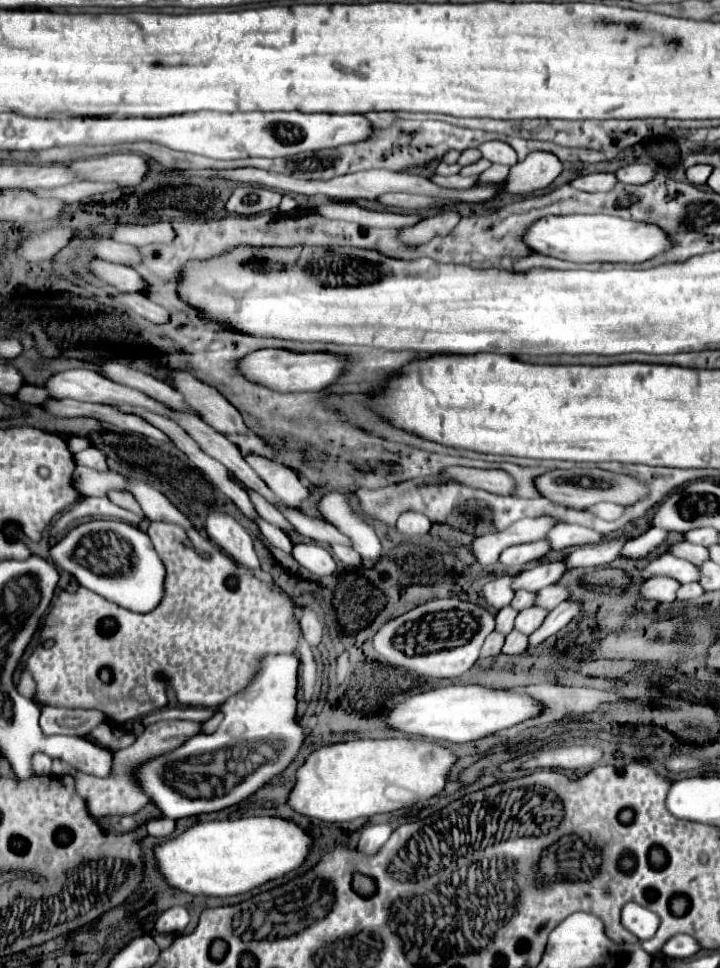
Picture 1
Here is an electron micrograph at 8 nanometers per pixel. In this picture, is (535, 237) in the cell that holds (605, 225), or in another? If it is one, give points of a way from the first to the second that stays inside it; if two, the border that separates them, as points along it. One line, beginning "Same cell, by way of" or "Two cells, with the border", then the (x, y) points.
Same cell, by way of (573, 233)

